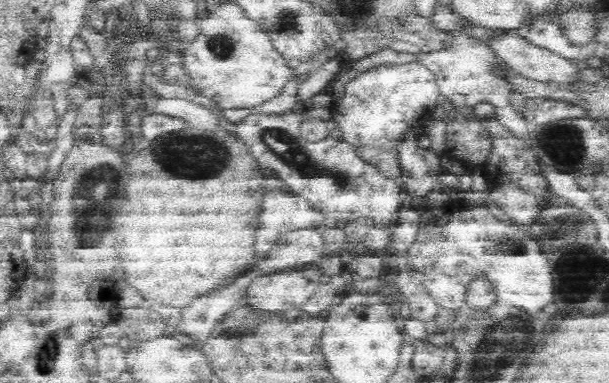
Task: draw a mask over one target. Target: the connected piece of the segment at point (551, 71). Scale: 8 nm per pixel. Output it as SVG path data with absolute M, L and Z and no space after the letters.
M501 31L501 34L491 36L487 40L487 44L490 46L494 56L503 62L505 68L521 75L523 78L559 85L579 81L579 69L572 61L561 58L561 56L546 48L531 44L531 42L527 41L523 36L519 36L519 34Z

